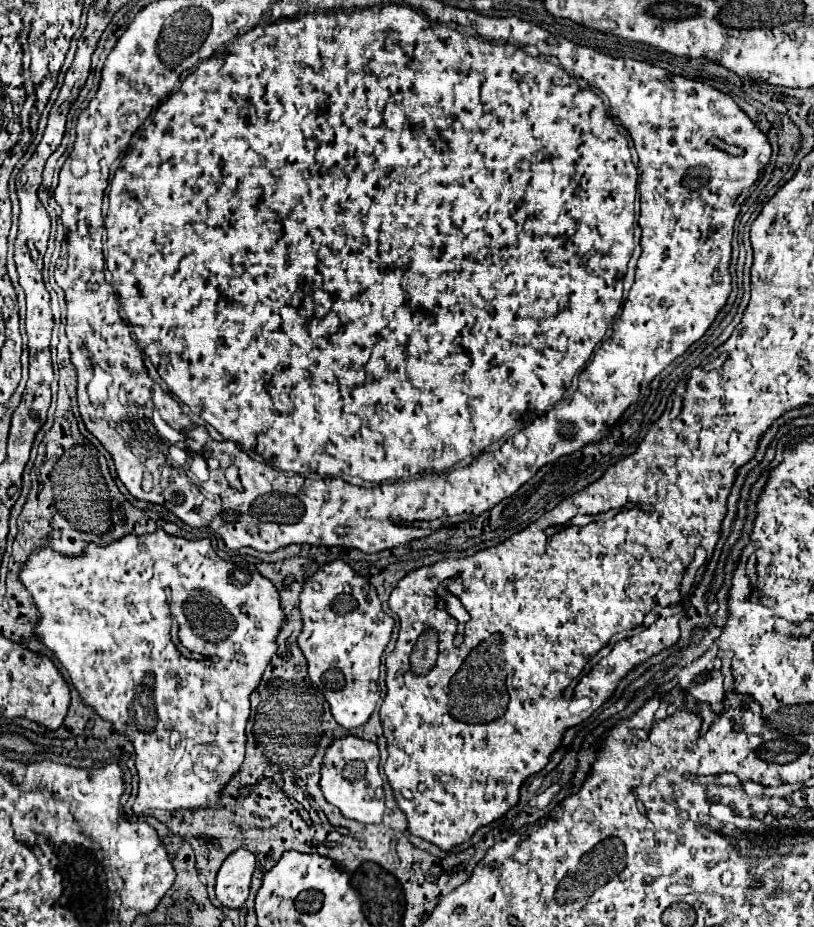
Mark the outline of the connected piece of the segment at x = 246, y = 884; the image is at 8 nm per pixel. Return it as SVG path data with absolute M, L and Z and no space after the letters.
M245 849L233 851L217 873L215 893L221 905L229 909L241 909L245 899L249 897L253 873L255 873L255 855Z

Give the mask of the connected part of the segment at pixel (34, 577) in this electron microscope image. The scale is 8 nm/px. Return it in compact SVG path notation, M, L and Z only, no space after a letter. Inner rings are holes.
M163 529L153 531L151 535L125 535L107 547L99 547L95 543L87 543L83 555L69 557L53 551L51 547L41 547L27 557L27 561L19 569L19 581L31 593L33 603L39 611L39 619L35 625L35 637L49 647L61 665L69 671L73 687L81 695L83 703L91 707L101 719L109 721L113 731L125 735L135 749L135 767L139 773L139 793L133 803L135 813L143 813L145 809L165 809L165 811L195 811L195 809L211 809L219 805L221 791L227 787L231 777L239 771L245 757L245 725L251 713L251 693L259 687L259 679L267 669L267 663L277 653L277 635L287 621L279 603L279 591L269 583L253 565L245 563L229 563L217 557L209 539L187 541L183 537L175 537L165 533ZM207 697L209 707L199 707L199 699Z

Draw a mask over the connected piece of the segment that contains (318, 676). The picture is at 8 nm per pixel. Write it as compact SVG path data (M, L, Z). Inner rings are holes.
M343 561L325 563L307 579L301 591L301 615L303 629L297 643L307 657L309 679L325 695L341 727L361 727L377 705L377 695L371 691L371 685L379 679L381 655L395 621L381 609L375 587Z

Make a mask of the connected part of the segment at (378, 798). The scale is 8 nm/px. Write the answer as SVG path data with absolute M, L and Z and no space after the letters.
M355 735L333 741L323 759L319 785L323 797L331 805L339 807L345 817L361 823L381 823L385 811L385 791L379 775L379 749L373 741L365 741Z

